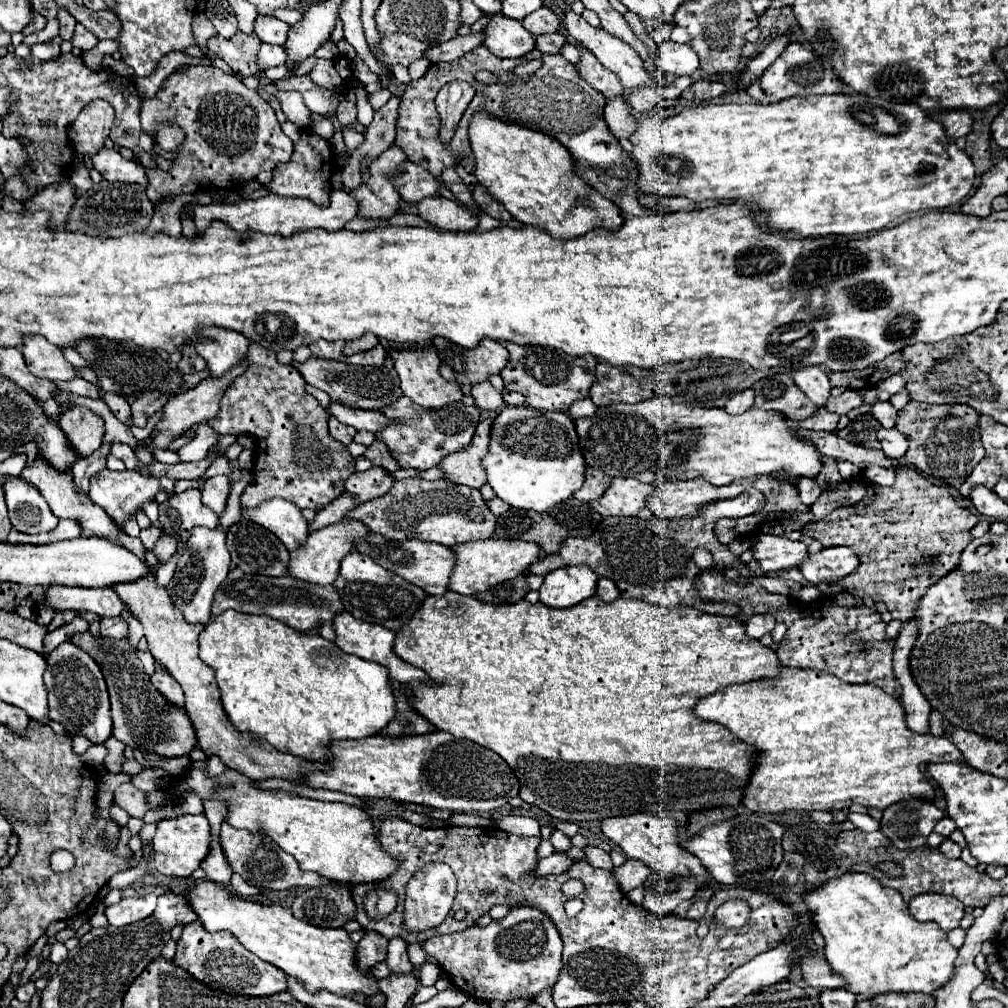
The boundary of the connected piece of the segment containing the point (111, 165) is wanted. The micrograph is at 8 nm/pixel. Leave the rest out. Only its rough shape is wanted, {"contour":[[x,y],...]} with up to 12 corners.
{"contour":[[102,148],[94,168],[110,182],[148,186],[146,170]]}

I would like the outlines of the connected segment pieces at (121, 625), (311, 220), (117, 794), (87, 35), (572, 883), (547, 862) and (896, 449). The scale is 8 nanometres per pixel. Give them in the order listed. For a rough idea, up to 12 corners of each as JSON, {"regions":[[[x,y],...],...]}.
{"regions":[[[102,618],[100,634],[126,638],[128,624],[122,618]],[[332,190],[330,206],[268,194],[236,204],[194,206],[196,234],[220,220],[250,230],[294,236],[342,230],[356,200]],[[132,782],[114,790],[114,804],[132,818],[150,810],[148,792]],[[76,24],[72,46],[90,50],[98,44],[98,36]],[[570,879],[562,885],[567,897],[577,897],[584,890],[578,879]],[[554,852],[538,862],[536,874],[566,872],[574,860]],[[880,428],[878,440],[888,458],[902,458],[908,440],[896,428]]]}

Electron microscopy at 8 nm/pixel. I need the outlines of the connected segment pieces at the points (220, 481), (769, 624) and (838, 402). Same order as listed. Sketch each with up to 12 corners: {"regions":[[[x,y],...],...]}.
{"regions":[[[228,476],[202,486],[202,502],[220,516],[230,492]],[[756,614],[746,622],[746,634],[760,640],[774,630],[772,614]],[[846,390],[838,397],[830,396],[825,408],[846,415],[859,408],[862,396]]]}

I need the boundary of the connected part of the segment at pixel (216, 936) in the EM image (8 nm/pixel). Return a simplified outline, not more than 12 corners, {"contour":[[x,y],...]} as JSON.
{"contour":[[184,926],[174,964],[242,996],[284,990],[286,974],[228,932]]}

